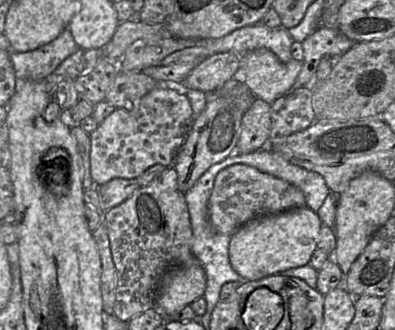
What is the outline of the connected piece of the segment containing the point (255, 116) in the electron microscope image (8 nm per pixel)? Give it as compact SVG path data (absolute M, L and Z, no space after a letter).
M257 98L243 115L238 142L229 157L265 148L269 140L271 122L271 104Z

